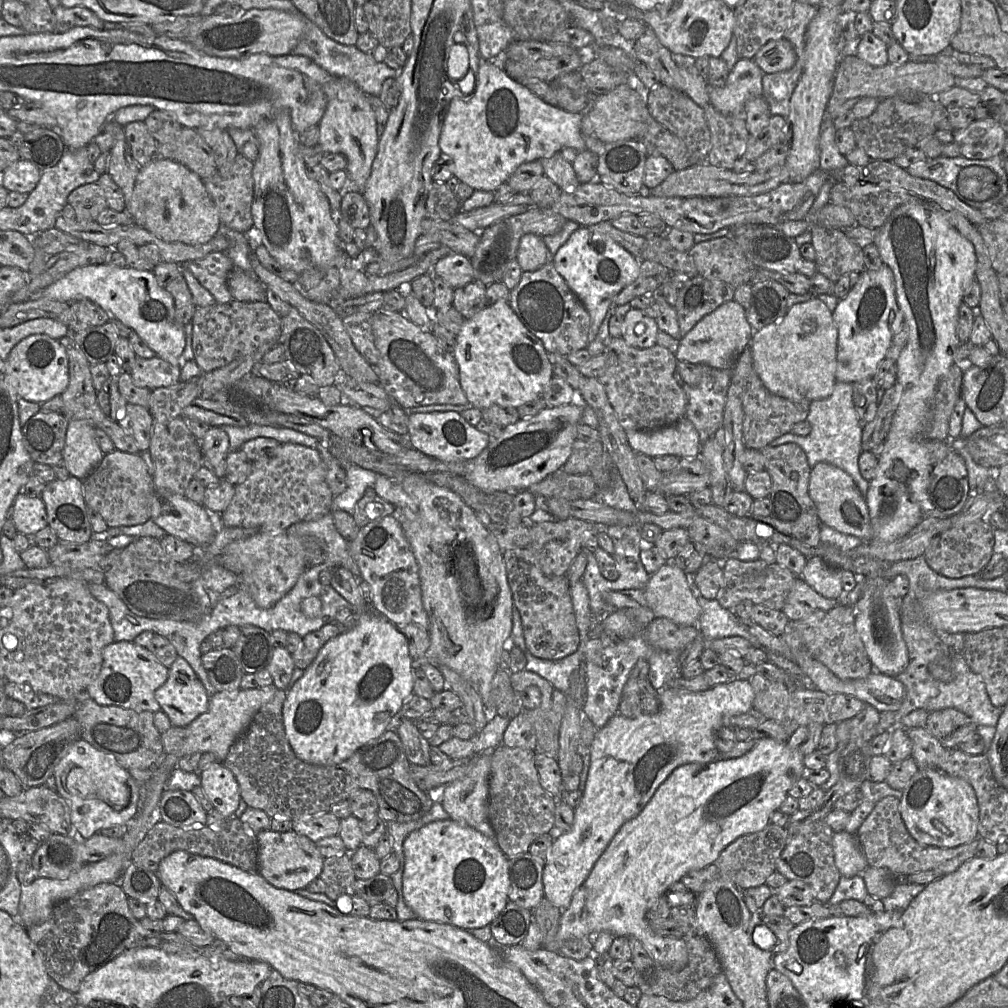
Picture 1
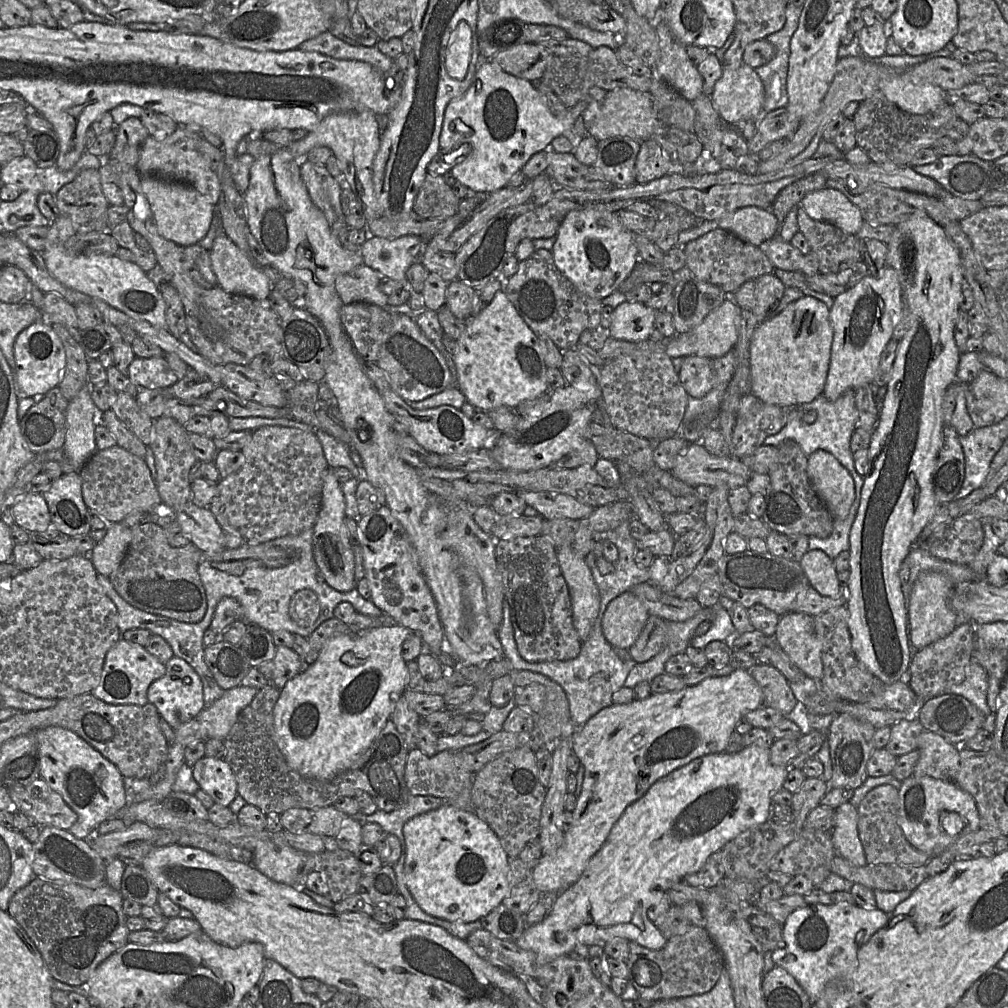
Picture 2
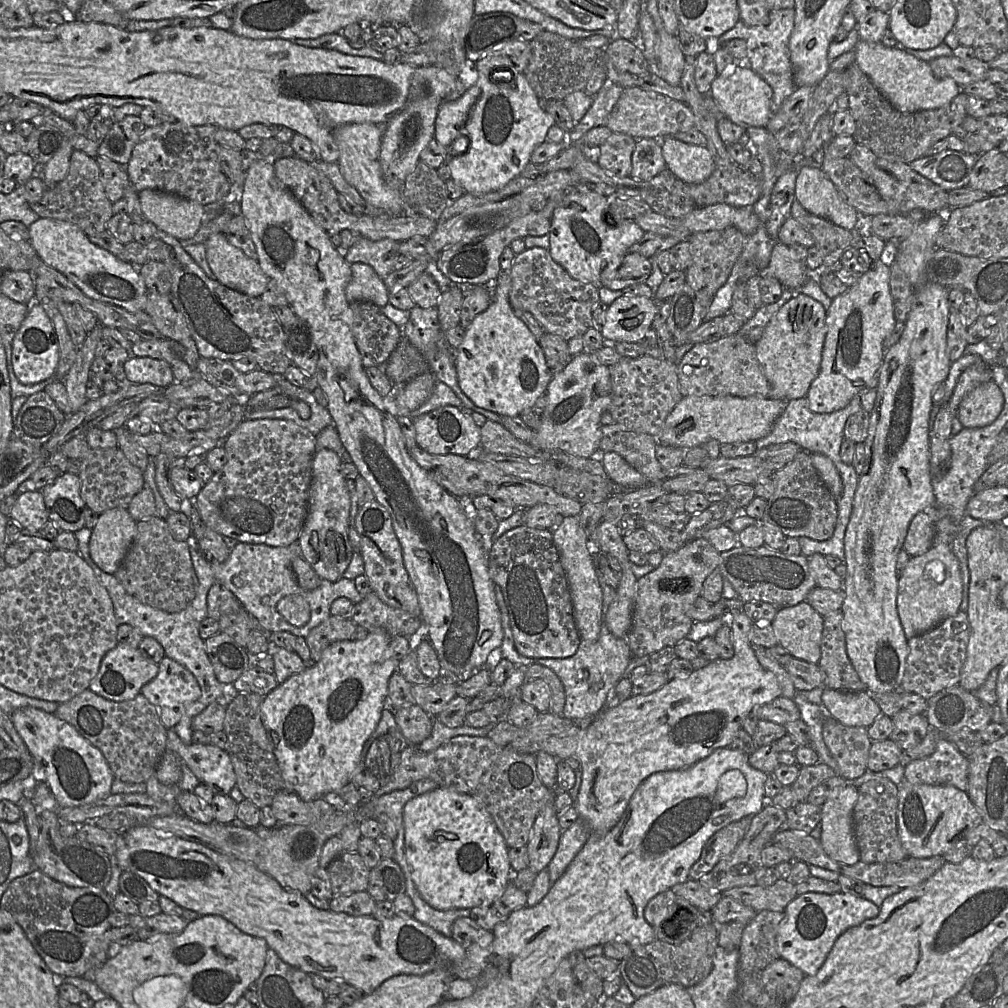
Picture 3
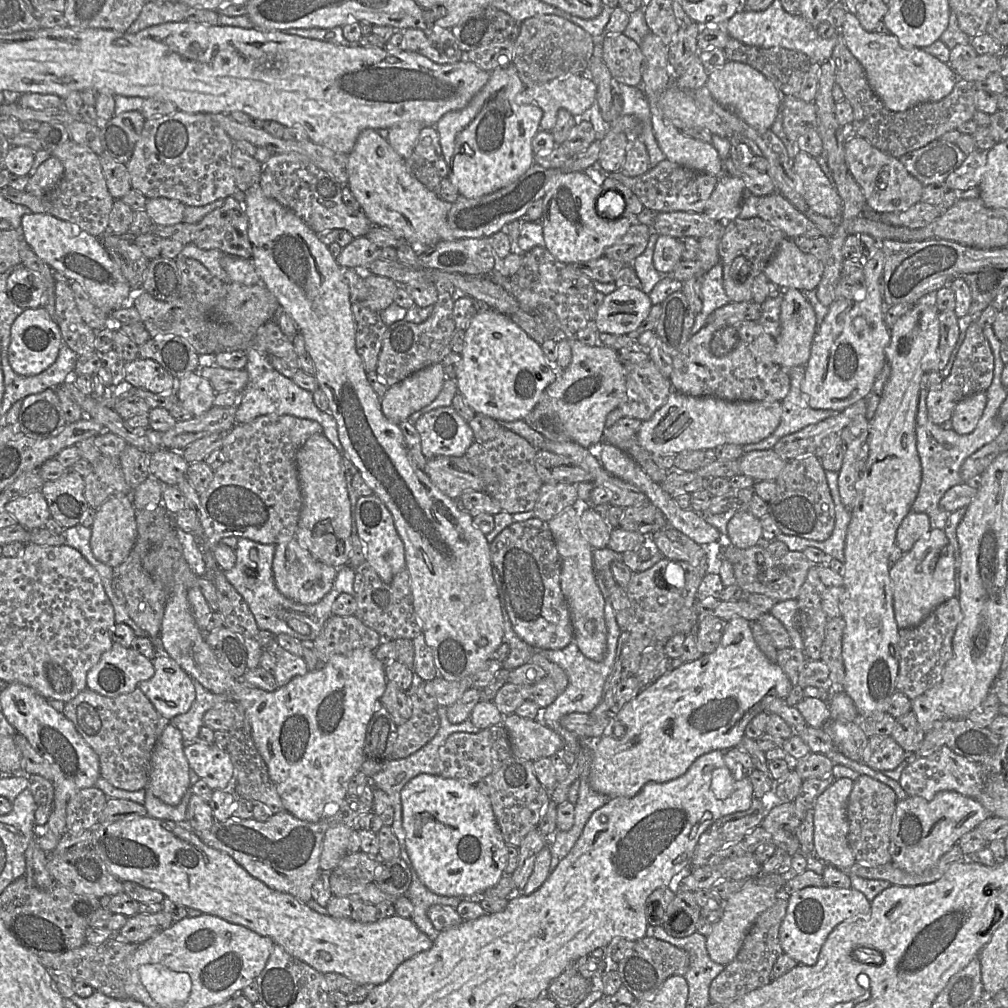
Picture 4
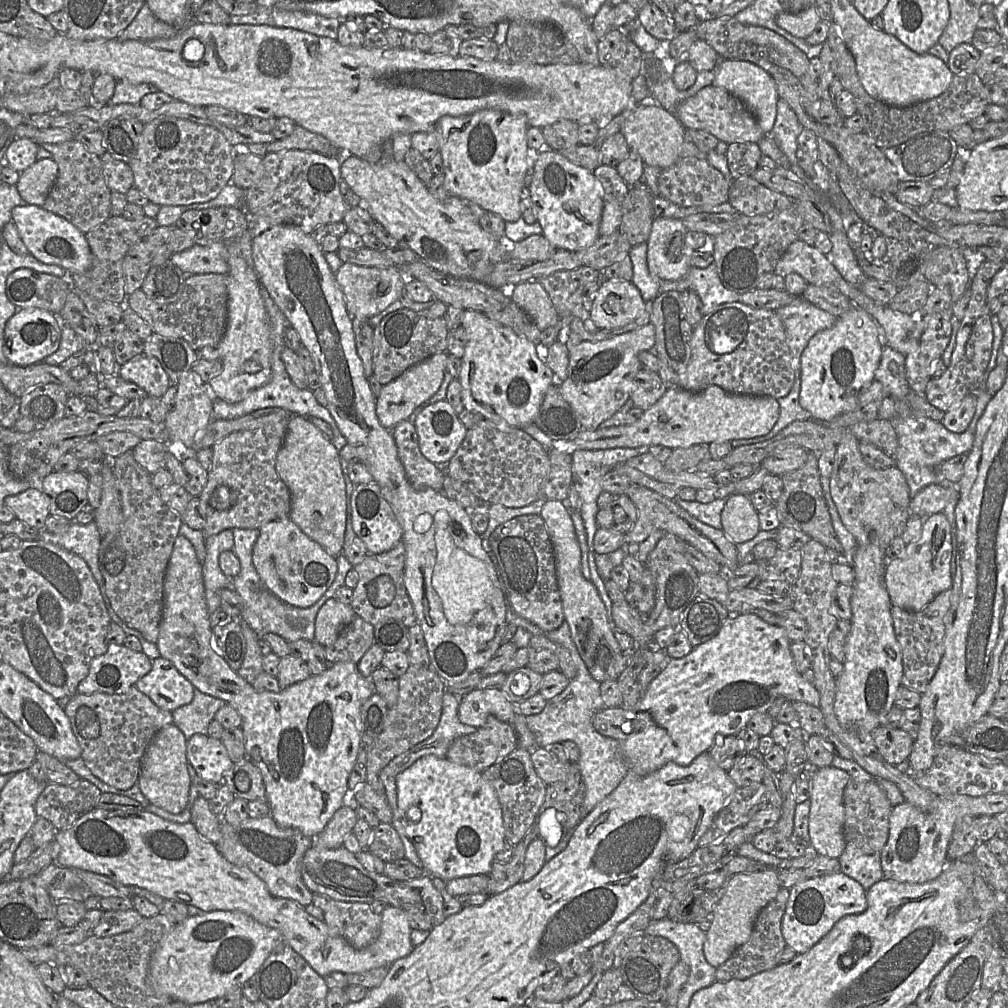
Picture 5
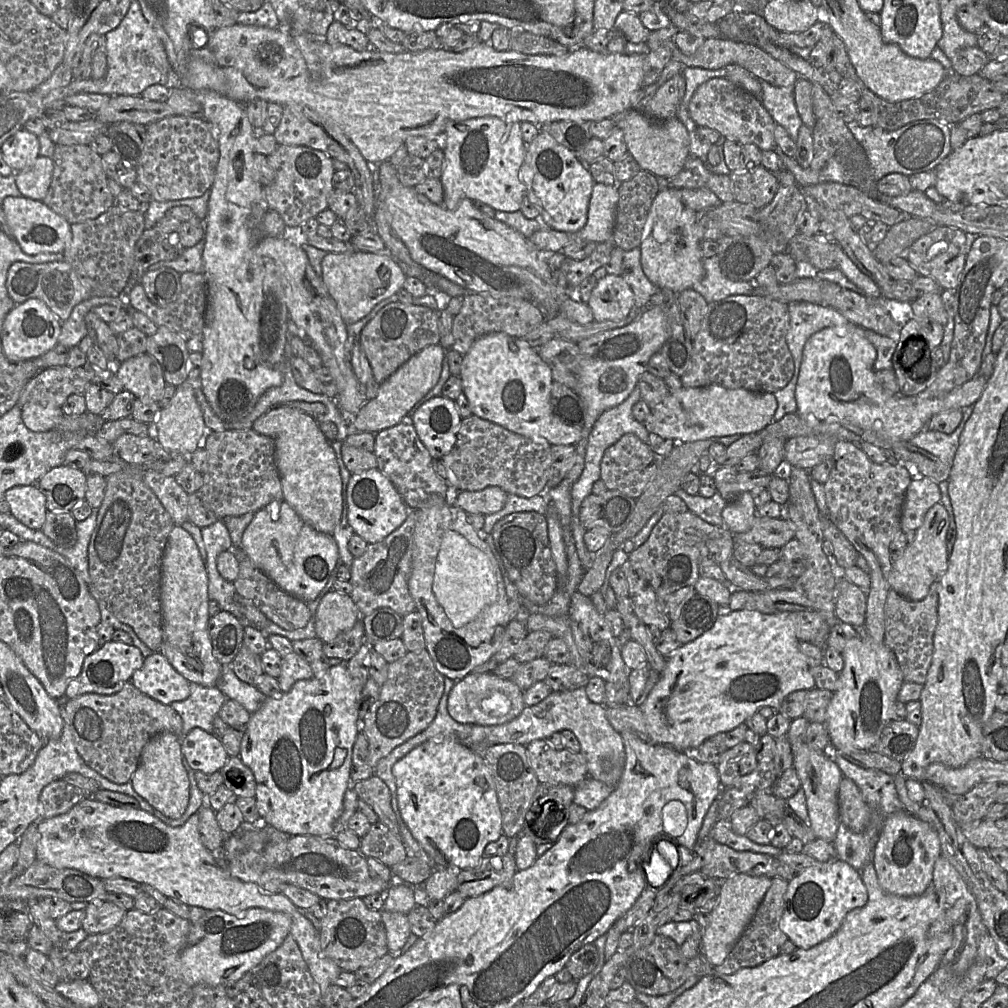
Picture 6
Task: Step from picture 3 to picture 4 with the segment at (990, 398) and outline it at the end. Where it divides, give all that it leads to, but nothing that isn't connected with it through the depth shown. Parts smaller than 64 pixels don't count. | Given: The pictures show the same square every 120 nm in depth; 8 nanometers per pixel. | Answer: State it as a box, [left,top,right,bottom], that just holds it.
[952,392,987,435]

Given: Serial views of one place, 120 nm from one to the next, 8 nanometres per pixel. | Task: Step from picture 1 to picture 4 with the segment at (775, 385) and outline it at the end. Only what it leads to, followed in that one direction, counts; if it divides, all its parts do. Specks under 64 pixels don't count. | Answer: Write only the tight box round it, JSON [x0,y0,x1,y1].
[774,288,817,372]

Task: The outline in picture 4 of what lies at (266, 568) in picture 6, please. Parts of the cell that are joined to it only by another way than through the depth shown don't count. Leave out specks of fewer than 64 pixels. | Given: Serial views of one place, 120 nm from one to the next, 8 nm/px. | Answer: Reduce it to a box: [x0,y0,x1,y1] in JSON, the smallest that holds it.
[272,537,337,604]

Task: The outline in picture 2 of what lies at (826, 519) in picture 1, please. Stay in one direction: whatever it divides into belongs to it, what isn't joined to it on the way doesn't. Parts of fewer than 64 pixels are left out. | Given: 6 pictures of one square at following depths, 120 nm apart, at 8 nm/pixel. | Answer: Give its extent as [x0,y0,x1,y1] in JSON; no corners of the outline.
[807,450,855,518]

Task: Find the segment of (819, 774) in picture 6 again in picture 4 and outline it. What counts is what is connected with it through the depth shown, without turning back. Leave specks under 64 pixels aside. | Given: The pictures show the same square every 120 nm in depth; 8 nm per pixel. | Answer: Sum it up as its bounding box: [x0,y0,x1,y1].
[814,778,856,869]

